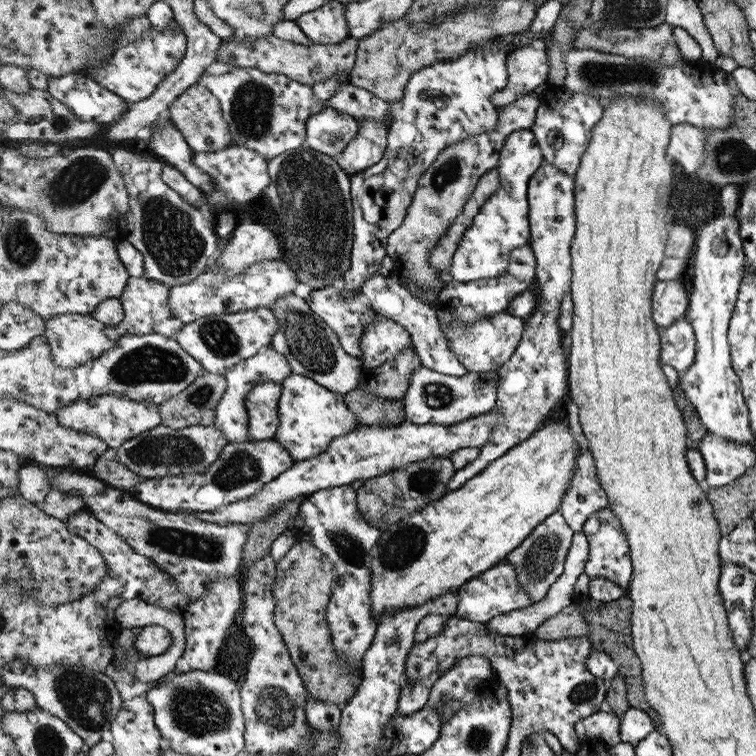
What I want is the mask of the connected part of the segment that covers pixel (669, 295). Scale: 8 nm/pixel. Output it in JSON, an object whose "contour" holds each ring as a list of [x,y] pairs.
{"contour":[[[679,280],[661,281],[655,285],[654,320],[661,328],[675,325],[689,310],[686,288]]]}

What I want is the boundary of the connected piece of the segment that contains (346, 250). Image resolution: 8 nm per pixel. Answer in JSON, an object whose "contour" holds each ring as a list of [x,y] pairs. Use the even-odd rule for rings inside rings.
{"contour":[[[303,144],[298,149],[287,150],[272,158],[267,165],[271,184],[262,198],[268,200],[276,214],[276,235],[281,248],[282,261],[288,262],[298,275],[299,282],[307,284],[312,291],[333,286],[334,280],[342,278],[351,270],[351,251],[354,246],[354,200],[351,198],[351,175],[332,155],[315,151]]]}

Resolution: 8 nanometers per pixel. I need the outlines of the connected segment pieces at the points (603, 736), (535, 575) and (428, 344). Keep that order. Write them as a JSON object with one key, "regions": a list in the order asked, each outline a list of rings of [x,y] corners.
{"regions":[[[[604,708],[591,717],[584,718],[575,730],[581,744],[585,739],[594,739],[612,746],[621,742],[620,727],[621,716]]],[[[552,513],[540,524],[531,537],[524,540],[518,549],[514,549],[507,556],[506,562],[512,563],[512,566],[515,566],[519,572],[519,582],[523,584],[523,589],[532,596],[532,602],[542,601],[550,592],[551,586],[562,576],[575,534],[562,513]]],[[[379,273],[371,277],[361,289],[361,295],[366,295],[370,299],[372,309],[377,314],[382,314],[388,319],[399,323],[404,329],[411,334],[411,342],[414,345],[415,352],[423,360],[423,366],[448,374],[449,376],[462,377],[468,374],[468,369],[464,367],[456,354],[450,350],[448,340],[442,332],[439,321],[439,313],[435,311],[434,306],[425,304],[418,297],[404,288],[394,277],[384,277]]]]}

